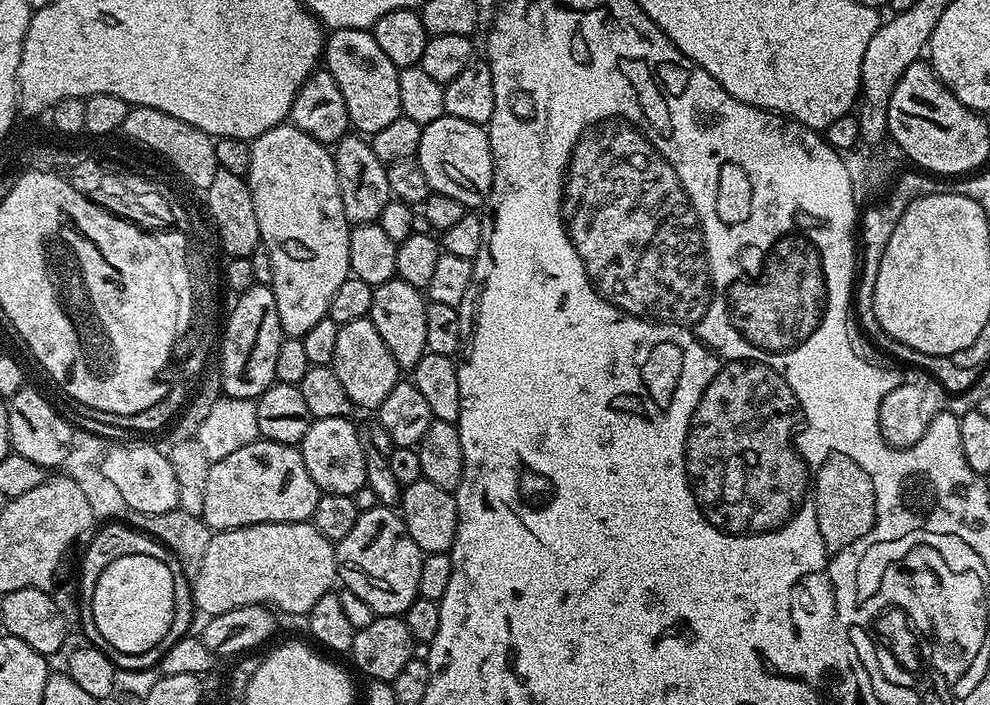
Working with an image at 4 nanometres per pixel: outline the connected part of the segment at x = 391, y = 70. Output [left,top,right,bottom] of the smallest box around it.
[322,28,402,134]

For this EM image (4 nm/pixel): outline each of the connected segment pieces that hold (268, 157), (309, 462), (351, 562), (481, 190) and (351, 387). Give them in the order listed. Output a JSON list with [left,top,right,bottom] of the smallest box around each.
[[246,122,352,338],[298,417,367,496],[336,506,425,616],[414,115,492,210],[330,318,402,409]]

